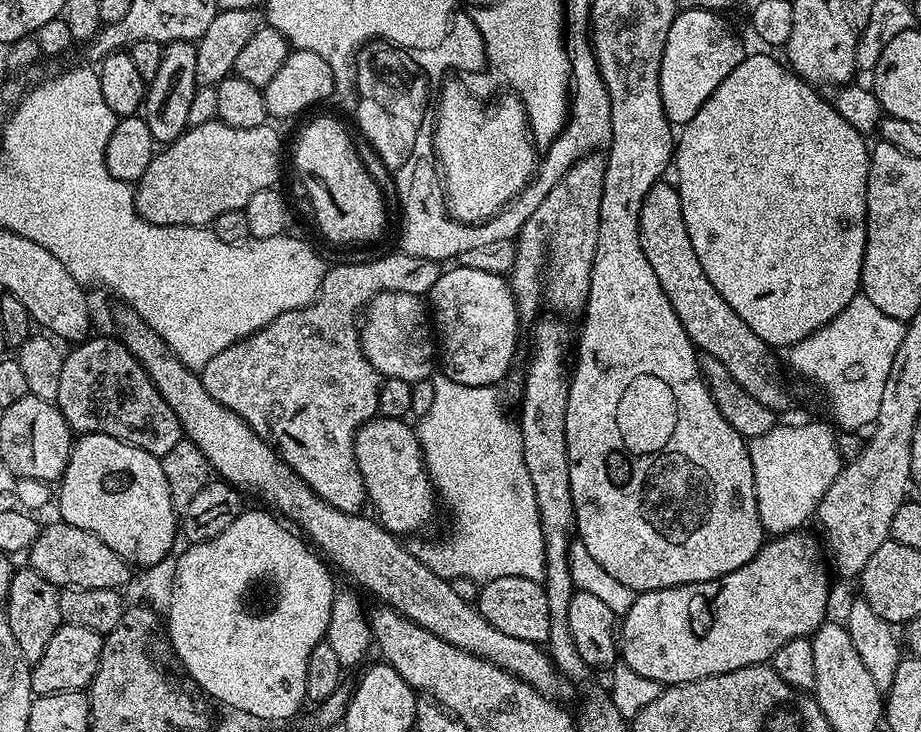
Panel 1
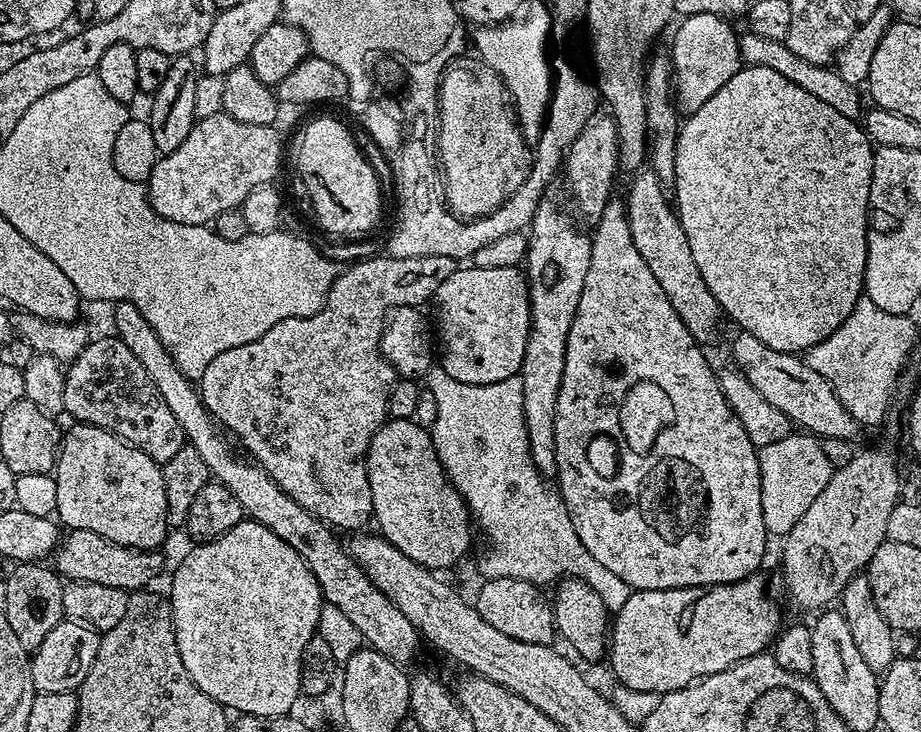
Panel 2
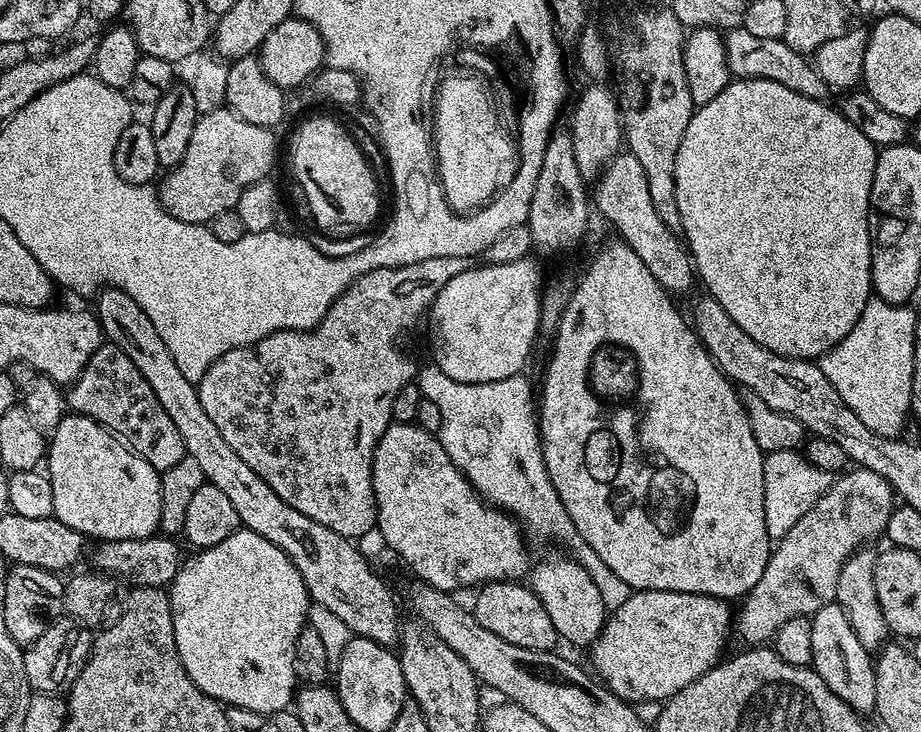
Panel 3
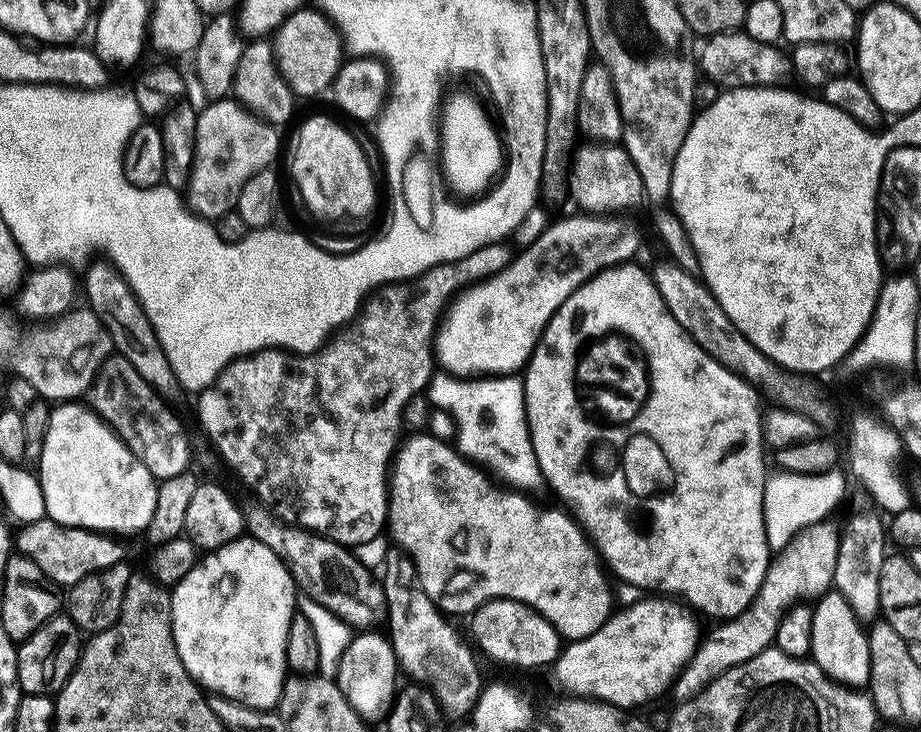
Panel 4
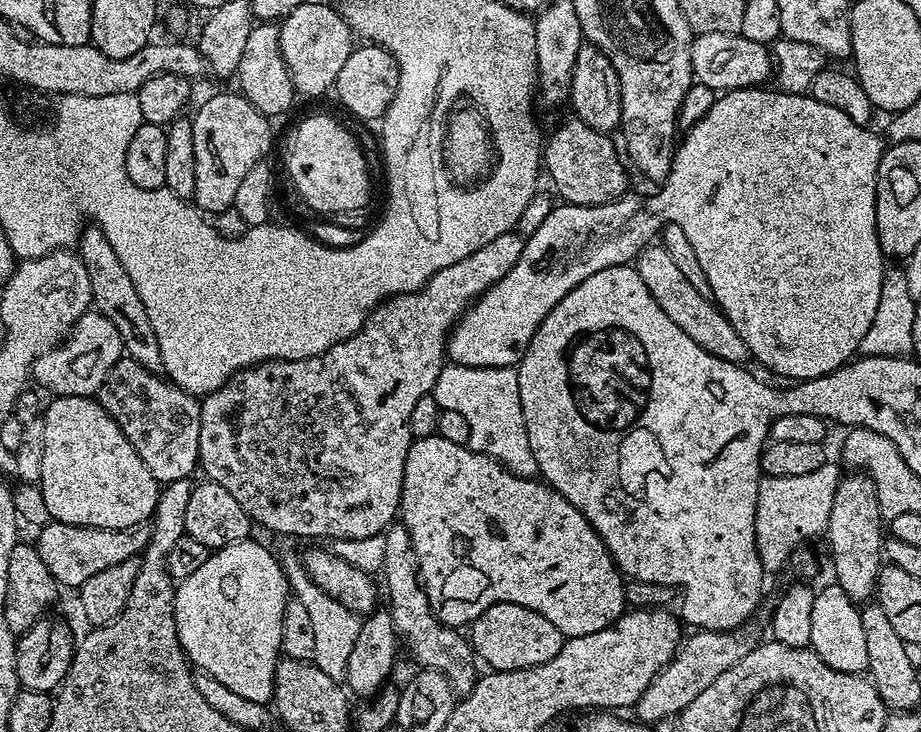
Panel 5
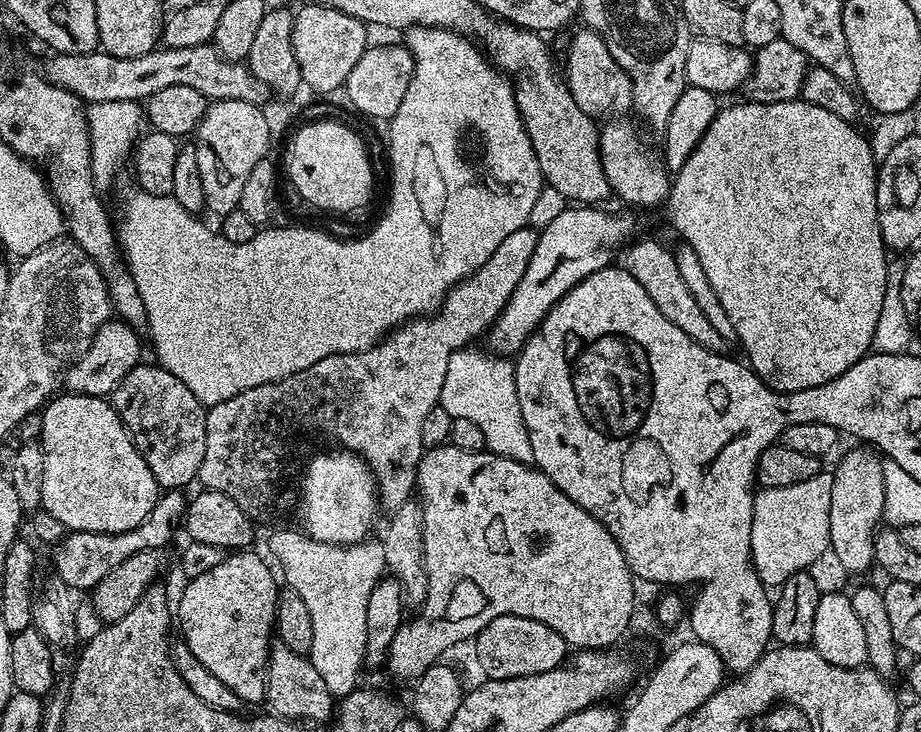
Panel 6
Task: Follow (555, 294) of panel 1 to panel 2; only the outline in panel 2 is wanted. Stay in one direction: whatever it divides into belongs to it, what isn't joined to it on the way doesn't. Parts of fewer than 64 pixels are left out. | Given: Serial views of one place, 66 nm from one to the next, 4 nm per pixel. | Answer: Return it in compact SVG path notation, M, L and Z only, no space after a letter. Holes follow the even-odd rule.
M597 114L588 121L587 126L582 130L582 134L566 150L566 172L568 168L568 188L572 191L572 196L576 199L576 204L580 207L579 215L585 216L588 222L594 222L606 210L609 200L613 199L612 183L616 180L616 172L620 168L620 143L618 142L618 130L616 123L612 121L611 115Z

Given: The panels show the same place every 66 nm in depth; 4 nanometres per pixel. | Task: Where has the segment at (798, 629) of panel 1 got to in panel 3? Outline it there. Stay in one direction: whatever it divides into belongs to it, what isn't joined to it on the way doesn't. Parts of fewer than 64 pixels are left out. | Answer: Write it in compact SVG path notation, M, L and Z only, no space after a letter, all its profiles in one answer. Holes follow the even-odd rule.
M633 591L632 597L605 619L599 638L591 645L592 664L597 672L595 675L602 681L604 687L622 700L629 702L669 700L671 696L678 694L678 690L690 686L690 682L694 682L699 676L709 672L715 664L720 663L722 659L720 651L728 640L728 632L730 636L728 608L729 601L702 594Z

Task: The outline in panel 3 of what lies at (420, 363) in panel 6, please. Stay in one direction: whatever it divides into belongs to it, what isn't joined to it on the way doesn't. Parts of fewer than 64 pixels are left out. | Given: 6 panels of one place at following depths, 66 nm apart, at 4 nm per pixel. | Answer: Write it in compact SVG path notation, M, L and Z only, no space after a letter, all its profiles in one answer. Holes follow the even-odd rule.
M467 256L458 258L426 258L422 262L414 262L410 266L398 266L397 268L379 268L373 272L362 274L343 294L337 298L328 308L328 313L318 322L315 328L303 332L275 332L266 338L262 338L257 344L247 344L241 348L231 348L222 358L218 358L206 370L206 374L198 382L198 391L202 410L218 426L218 434L226 438L226 446L282 498L294 510L306 514L306 518L314 518L314 522L322 522L322 526L330 526L334 534L357 538L364 536L368 531L376 528L376 499L374 498L374 486L372 485L372 455L382 438L382 434L393 423L392 411L394 410L394 398L398 398L398 390L402 386L413 383L416 372L416 364L410 357L404 356L402 349L396 345L396 339L403 334L404 328L412 328L431 309L434 298L458 274L462 274L470 267L470 260Z

